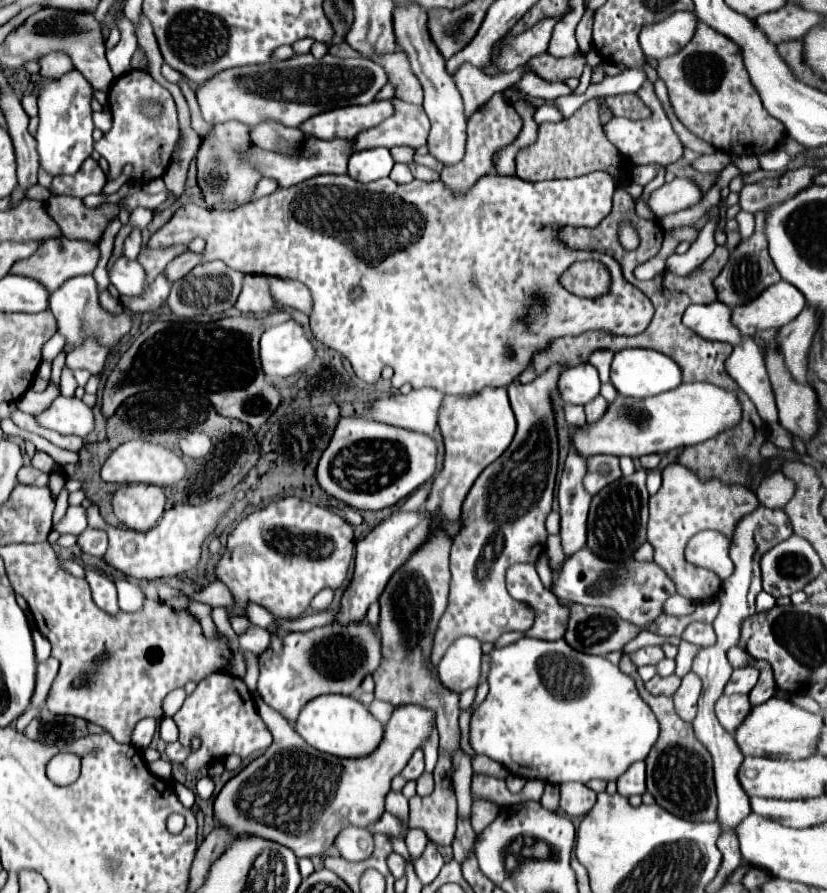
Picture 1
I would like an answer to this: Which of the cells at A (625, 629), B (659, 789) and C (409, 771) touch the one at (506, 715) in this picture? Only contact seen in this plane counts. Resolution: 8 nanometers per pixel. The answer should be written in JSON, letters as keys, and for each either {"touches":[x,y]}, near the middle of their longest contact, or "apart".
{"A":{"touches":[581,651]},"B":{"touches":[646,703]},"C":"apart"}

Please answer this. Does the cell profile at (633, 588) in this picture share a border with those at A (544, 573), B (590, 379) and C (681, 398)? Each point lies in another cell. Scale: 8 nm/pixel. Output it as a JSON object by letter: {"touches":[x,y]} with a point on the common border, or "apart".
{"A":{"touches":[553,582]},"B":"apart","C":"apart"}

